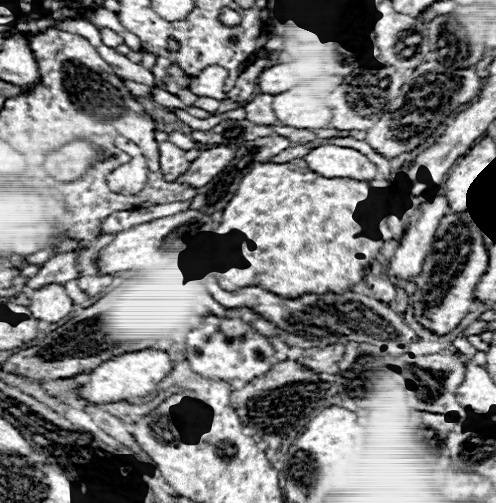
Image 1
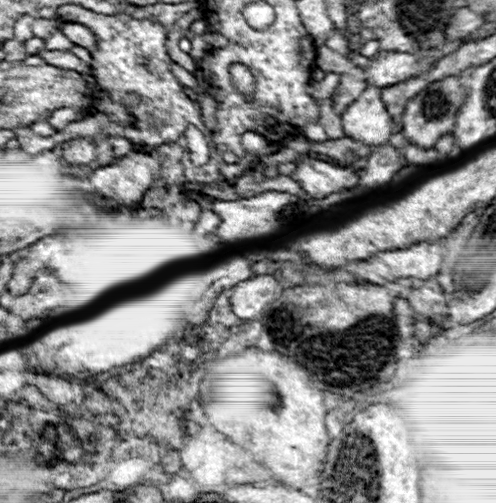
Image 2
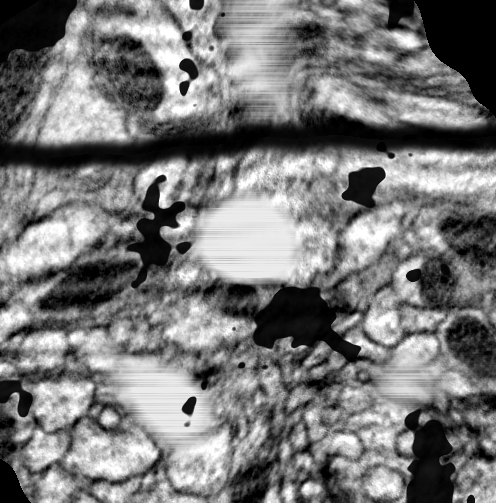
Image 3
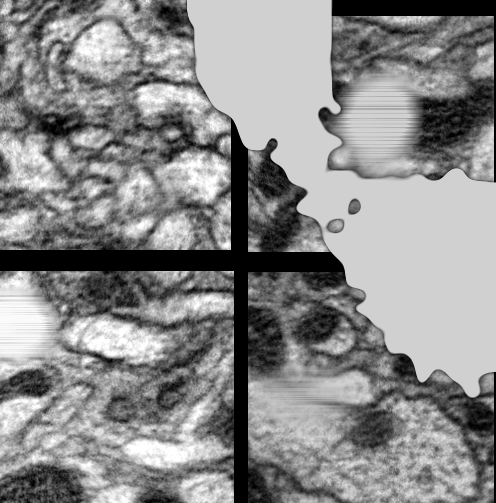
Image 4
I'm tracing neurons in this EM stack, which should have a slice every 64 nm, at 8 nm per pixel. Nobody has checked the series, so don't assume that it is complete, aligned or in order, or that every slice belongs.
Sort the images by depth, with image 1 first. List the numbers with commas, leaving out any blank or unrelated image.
1, 3, 4, 2

